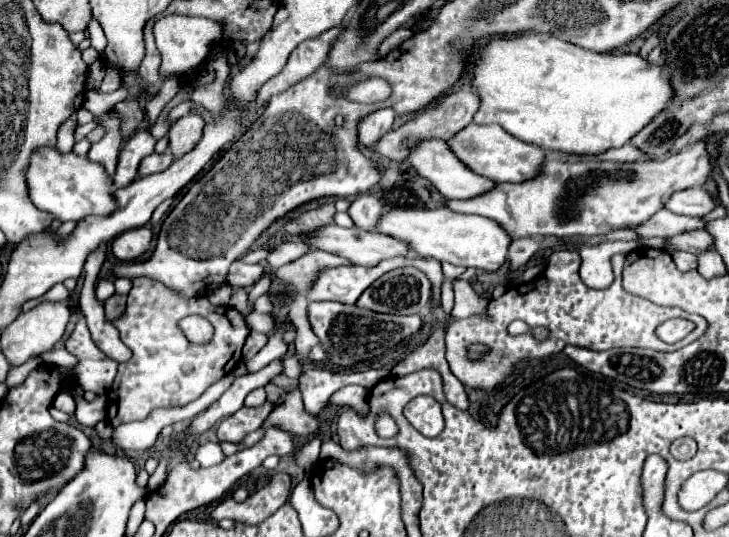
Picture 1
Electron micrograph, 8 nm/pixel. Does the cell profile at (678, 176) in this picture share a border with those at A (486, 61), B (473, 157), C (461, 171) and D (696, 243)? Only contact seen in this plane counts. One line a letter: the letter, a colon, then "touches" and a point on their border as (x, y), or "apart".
A: touches (585, 157)
B: touches (528, 179)
C: touches (473, 197)
D: apart

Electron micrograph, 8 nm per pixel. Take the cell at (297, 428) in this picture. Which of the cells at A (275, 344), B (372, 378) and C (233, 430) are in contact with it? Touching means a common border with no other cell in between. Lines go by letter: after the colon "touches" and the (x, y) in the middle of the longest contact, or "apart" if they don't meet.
A: apart
B: touches (304, 405)
C: touches (267, 416)

